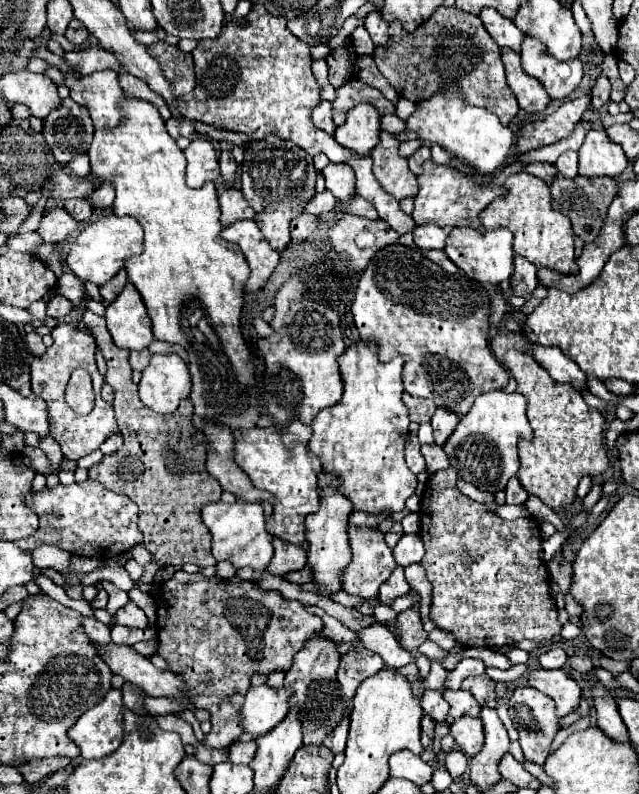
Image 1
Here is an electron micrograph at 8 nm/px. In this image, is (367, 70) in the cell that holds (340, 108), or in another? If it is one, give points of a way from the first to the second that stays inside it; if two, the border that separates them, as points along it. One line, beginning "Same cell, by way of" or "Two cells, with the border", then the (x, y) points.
Two cells, with the border (354, 73), (364, 83), (378, 89), (395, 106)

